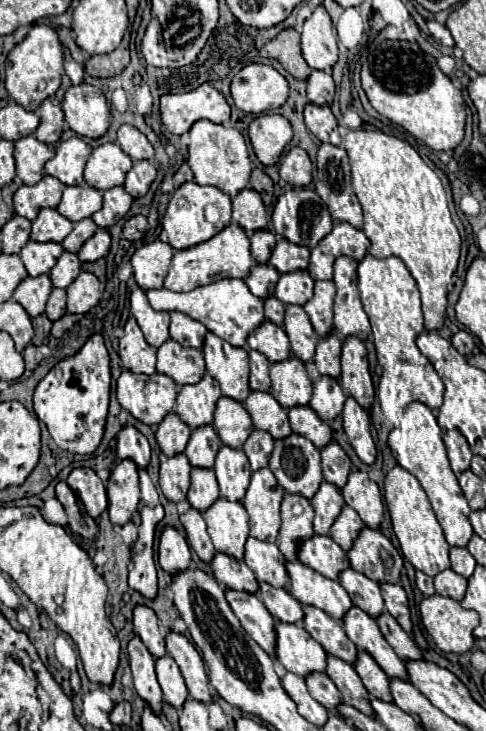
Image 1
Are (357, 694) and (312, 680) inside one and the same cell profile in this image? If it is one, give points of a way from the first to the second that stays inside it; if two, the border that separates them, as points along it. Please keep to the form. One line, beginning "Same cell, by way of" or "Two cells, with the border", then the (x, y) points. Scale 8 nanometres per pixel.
Two cells, with the border (326, 673), (333, 680), (333, 683), (335, 683), (337, 689), (339, 689), (342, 697), (342, 702)

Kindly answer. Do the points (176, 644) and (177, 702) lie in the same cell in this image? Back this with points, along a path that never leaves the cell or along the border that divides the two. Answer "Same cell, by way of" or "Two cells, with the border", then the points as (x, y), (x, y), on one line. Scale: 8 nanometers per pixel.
Two cells, with the border (167, 654), (171, 655), (179, 666), (190, 698)

